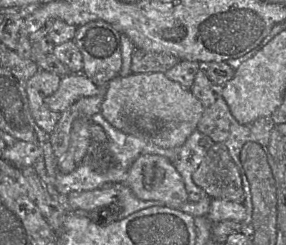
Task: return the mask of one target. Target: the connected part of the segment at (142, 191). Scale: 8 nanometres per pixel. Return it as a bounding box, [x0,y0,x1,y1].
[125,155,188,209]

